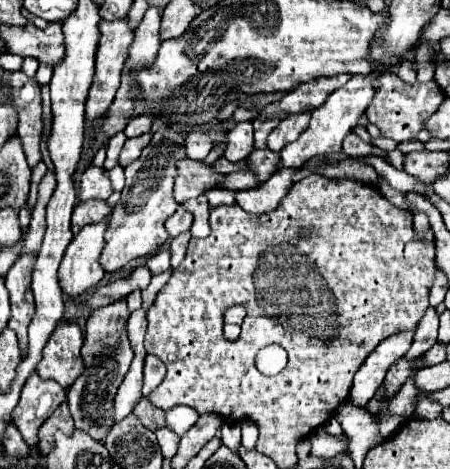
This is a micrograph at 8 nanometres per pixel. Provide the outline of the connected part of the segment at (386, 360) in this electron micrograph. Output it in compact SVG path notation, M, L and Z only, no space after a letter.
M413 333L391 335L367 357L367 361L357 371L353 381L353 389L349 395L349 401L353 405L365 407L375 397L379 387L383 385L389 367L409 351L411 341L413 341Z

